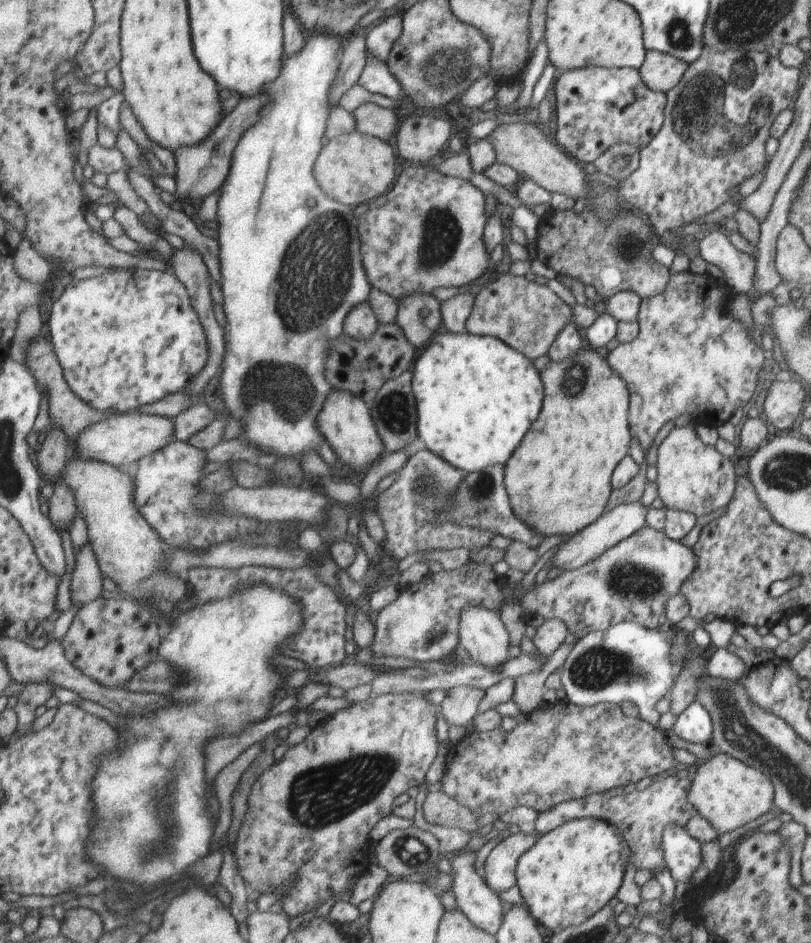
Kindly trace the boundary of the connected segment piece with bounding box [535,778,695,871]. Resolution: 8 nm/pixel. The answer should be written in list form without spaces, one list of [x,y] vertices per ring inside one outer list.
[[[663,778],[654,780],[642,791],[623,793],[620,789],[614,789],[605,793],[587,795],[580,799],[571,799],[566,803],[559,803],[558,807],[538,813],[535,830],[542,836],[568,820],[583,817],[610,822],[619,828],[619,832],[622,832],[627,842],[631,844],[633,855],[645,851],[647,858],[645,858],[645,864],[641,862],[641,866],[651,871],[656,866],[664,865],[661,849],[662,828],[667,823],[675,823],[683,827],[690,816],[695,813],[694,806],[688,800],[689,788],[689,779]]]

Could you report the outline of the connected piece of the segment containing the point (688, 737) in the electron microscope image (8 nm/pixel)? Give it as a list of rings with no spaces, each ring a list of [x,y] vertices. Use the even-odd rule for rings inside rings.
[[[693,701],[676,716],[672,730],[685,742],[696,745],[706,743],[712,735],[711,715],[702,704]]]

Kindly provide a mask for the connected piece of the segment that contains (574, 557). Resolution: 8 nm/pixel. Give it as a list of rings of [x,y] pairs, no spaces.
[[[639,500],[632,503],[619,504],[607,512],[603,511],[603,514],[597,520],[582,528],[581,531],[577,531],[570,540],[567,540],[557,550],[555,556],[551,559],[552,566],[550,569],[555,566],[561,571],[570,571],[592,561],[602,552],[605,552],[605,550],[616,545],[620,540],[627,538],[630,534],[643,527],[645,525],[646,512],[646,506]]]

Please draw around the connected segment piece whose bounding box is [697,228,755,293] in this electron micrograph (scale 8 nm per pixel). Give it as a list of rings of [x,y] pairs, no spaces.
[[[718,228],[706,233],[697,244],[698,255],[715,264],[723,272],[724,283],[734,293],[746,293],[752,286],[754,277],[753,258],[747,253],[739,252],[727,240],[727,235]]]

